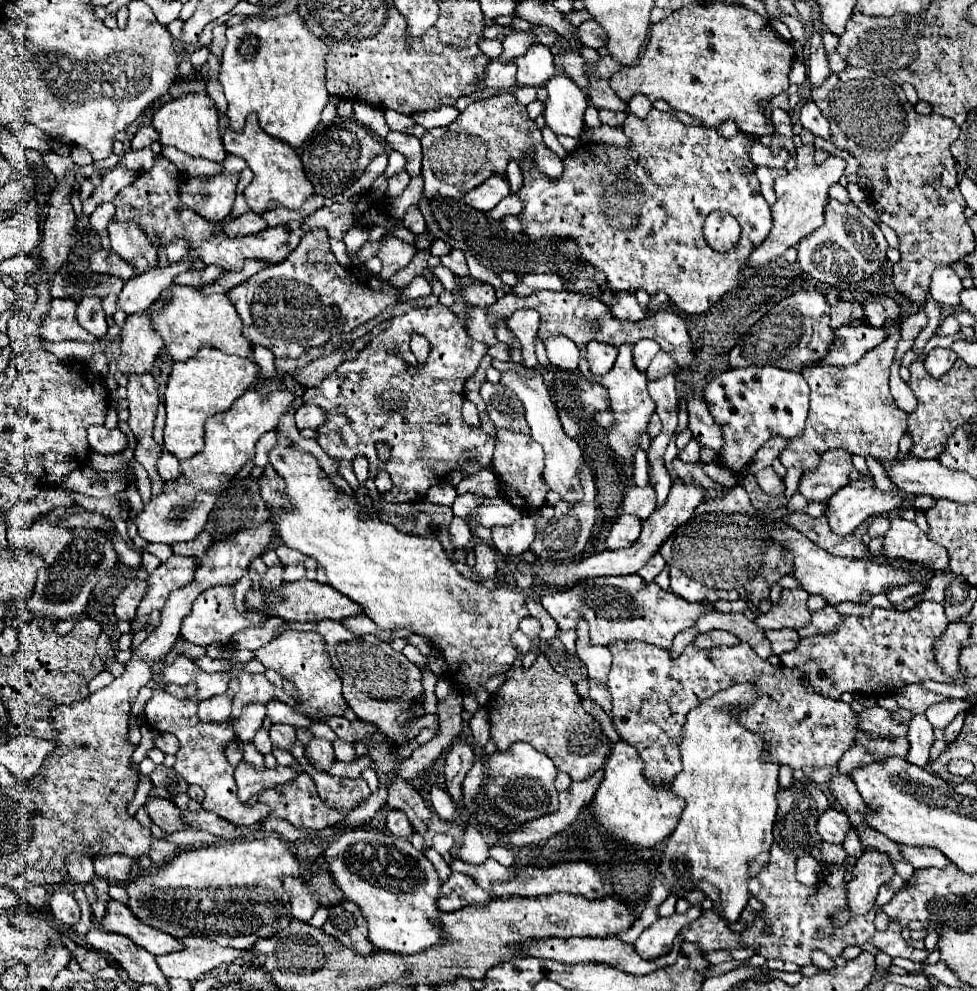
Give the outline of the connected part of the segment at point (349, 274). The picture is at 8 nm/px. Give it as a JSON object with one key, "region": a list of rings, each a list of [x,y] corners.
{"region":[[[312,228],[304,234],[298,248],[284,262],[260,270],[244,284],[232,288],[228,296],[244,322],[246,340],[250,340],[254,346],[268,348],[276,358],[302,358],[312,348],[328,344],[330,338],[348,334],[358,326],[366,324],[368,320],[380,316],[386,308],[396,306],[400,302],[400,288],[394,288],[390,282],[368,270],[356,266],[340,266],[334,252],[330,250],[326,228]]]}

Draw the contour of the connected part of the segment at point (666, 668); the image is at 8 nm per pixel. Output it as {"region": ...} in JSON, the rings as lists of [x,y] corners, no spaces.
{"region":[[[638,642],[630,646],[614,644],[610,652],[612,668],[608,674],[608,690],[612,694],[612,722],[620,738],[640,752],[646,778],[654,784],[670,784],[682,770],[682,756],[678,754],[686,714],[720,690],[734,686],[738,680],[754,682],[758,692],[762,692],[750,706],[750,712],[742,714],[742,724],[752,732],[762,732],[768,744],[766,760],[790,764],[792,768],[836,768],[842,754],[854,748],[856,736],[862,732],[858,726],[860,714],[856,714],[850,704],[822,698],[814,692],[808,676],[800,668],[772,666],[746,642],[714,650],[688,646],[680,658],[670,658],[668,650]]]}

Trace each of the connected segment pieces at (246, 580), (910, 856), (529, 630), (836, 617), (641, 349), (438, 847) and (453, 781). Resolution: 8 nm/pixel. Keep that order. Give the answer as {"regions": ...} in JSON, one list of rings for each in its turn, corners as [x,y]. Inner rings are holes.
{"regions":[[[[245,572],[242,578],[234,585],[235,593],[234,593],[234,600],[236,610],[239,612],[245,612],[246,607],[244,603],[244,597],[248,589],[252,586],[252,581],[248,576],[248,573]]],[[[900,846],[904,858],[916,868],[916,870],[924,870],[924,868],[944,868],[950,860],[934,850],[934,848],[906,848],[906,846]]],[[[528,616],[528,618],[524,618],[524,620],[520,622],[520,630],[522,630],[532,642],[536,642],[536,640],[538,640],[538,632],[540,632],[540,622],[538,622],[536,618]]],[[[826,604],[822,610],[816,610],[812,612],[812,622],[806,626],[806,628],[798,628],[798,634],[804,638],[804,636],[816,636],[816,634],[832,634],[842,622],[842,614],[832,606],[832,604]]],[[[642,340],[638,344],[634,344],[634,364],[640,372],[646,372],[650,360],[654,358],[654,354],[658,352],[658,344],[654,344],[654,340]]],[[[438,834],[432,840],[432,848],[436,852],[440,852],[440,854],[446,854],[446,852],[450,852],[454,848],[454,838],[448,836],[448,834]]],[[[456,740],[446,752],[444,778],[446,778],[446,792],[454,798],[458,806],[464,806],[462,804],[462,780],[466,772],[472,768],[472,764],[474,764],[472,746],[466,740]]]]}

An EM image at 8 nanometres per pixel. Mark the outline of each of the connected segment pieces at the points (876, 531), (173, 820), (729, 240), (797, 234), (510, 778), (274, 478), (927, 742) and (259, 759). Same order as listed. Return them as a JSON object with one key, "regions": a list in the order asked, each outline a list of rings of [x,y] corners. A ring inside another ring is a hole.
{"regions":[[[[876,516],[876,518],[872,520],[872,524],[868,526],[868,534],[870,534],[872,538],[874,538],[874,536],[884,536],[886,530],[890,528],[888,524],[890,524],[890,520],[888,520],[886,516]]],[[[150,796],[146,800],[146,812],[152,818],[152,822],[156,826],[160,826],[166,832],[178,832],[184,830],[182,824],[178,824],[178,806],[170,800],[158,798],[158,796]]],[[[710,212],[704,220],[704,240],[714,252],[730,252],[740,238],[741,228],[728,212]]],[[[800,146],[796,150],[796,168],[790,170],[786,176],[776,178],[774,190],[778,196],[778,202],[772,206],[772,220],[774,226],[768,234],[768,238],[756,248],[750,256],[750,268],[760,268],[762,264],[782,256],[790,246],[796,246],[802,238],[812,234],[816,228],[824,224],[824,206],[830,200],[828,190],[832,184],[840,180],[846,168],[846,160],[838,156],[828,156],[822,164],[814,162],[814,146]]],[[[518,742],[510,746],[510,752],[496,752],[494,756],[486,756],[486,784],[484,784],[484,800],[490,800],[494,808],[506,812],[508,816],[518,816],[518,820],[534,820],[546,814],[554,814],[558,810],[558,792],[554,788],[556,766],[552,760],[532,748],[526,742]]],[[[268,464],[264,473],[258,478],[260,494],[264,501],[273,508],[288,506],[288,499],[285,494],[285,484],[276,474],[276,471]]],[[[914,714],[912,716],[908,742],[910,742],[910,752],[908,752],[906,760],[916,764],[916,766],[926,766],[928,760],[930,760],[928,752],[934,744],[934,728],[924,714]]],[[[250,742],[244,744],[244,762],[254,768],[264,768],[264,756],[260,752],[256,752],[256,748]]]]}

